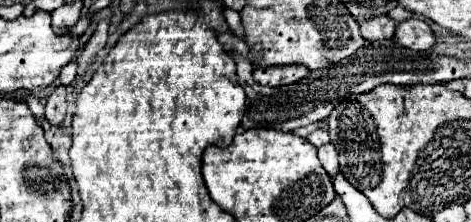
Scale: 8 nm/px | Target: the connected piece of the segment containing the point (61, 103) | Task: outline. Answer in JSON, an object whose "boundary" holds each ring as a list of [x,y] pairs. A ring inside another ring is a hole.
{"boundary":[[[59,85],[55,91],[49,95],[47,105],[45,105],[45,117],[51,125],[61,125],[63,117],[67,111],[67,101],[65,101],[65,87]]]}

